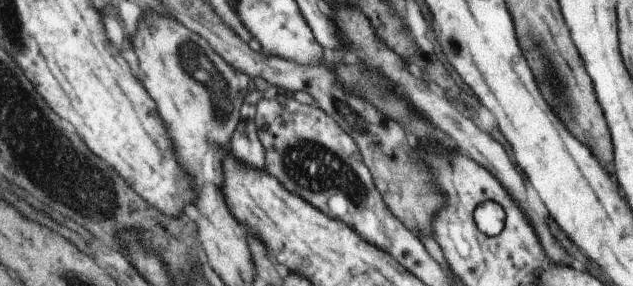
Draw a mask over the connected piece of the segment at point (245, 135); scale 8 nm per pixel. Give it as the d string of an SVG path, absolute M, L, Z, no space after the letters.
M251 90L242 104L241 123L238 129L231 137L231 155L239 157L239 161L247 161L247 165L255 165L255 169L261 169L265 164L265 150L259 141L256 127L254 124L254 115L256 112L256 103L262 98L262 93L258 90Z

